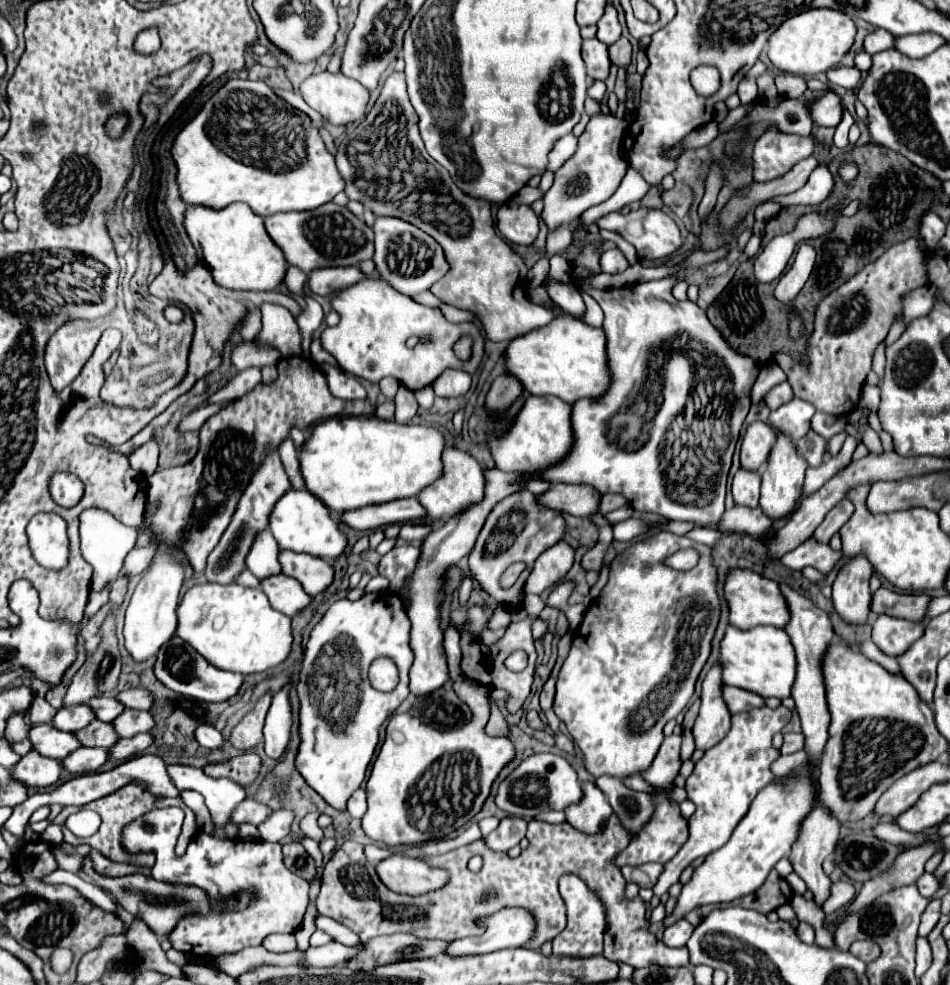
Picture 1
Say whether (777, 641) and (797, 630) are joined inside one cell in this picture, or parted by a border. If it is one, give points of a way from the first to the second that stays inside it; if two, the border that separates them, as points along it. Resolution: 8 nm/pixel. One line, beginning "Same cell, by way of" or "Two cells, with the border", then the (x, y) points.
Two cells, with the border (785, 630), (787, 632), (787, 635), (791, 638), (791, 643), (793, 644), (796, 653), (796, 679), (792, 686), (791, 698)

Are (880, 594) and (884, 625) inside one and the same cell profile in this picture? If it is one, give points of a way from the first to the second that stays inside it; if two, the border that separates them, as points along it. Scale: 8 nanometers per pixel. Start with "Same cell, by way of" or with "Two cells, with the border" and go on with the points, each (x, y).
Two cells, with the border (873, 617), (879, 615), (890, 615), (891, 617), (901, 619), (918, 621), (924, 620)

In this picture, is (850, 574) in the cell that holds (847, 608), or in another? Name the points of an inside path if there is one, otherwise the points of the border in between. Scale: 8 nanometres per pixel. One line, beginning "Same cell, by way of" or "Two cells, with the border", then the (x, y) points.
Same cell, by way of (842, 606)

